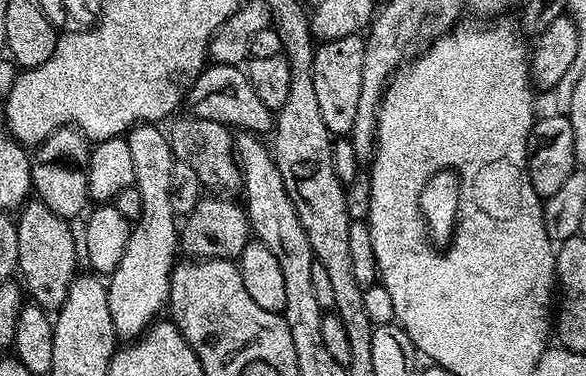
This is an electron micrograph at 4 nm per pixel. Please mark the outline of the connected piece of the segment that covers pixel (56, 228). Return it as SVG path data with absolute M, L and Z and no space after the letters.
M32 198L19 209L16 220L18 234L18 269L22 288L30 295L31 303L44 308L50 314L60 311L62 302L66 302L66 294L70 294L70 286L78 275L78 261L76 259L76 243L70 235L68 220L54 214L50 206L46 206L38 199Z

